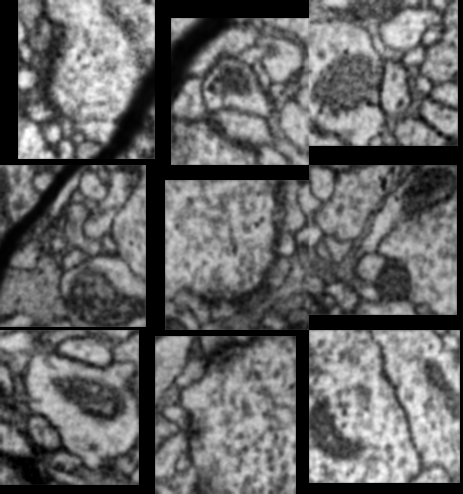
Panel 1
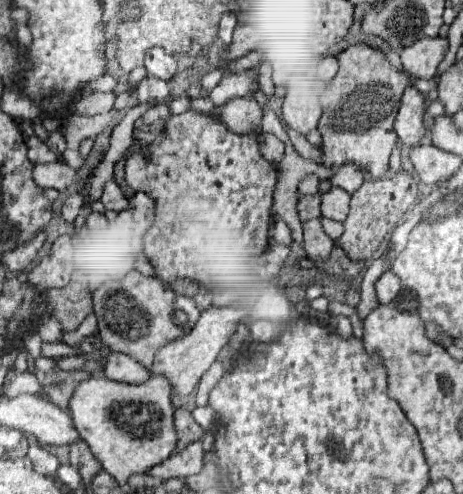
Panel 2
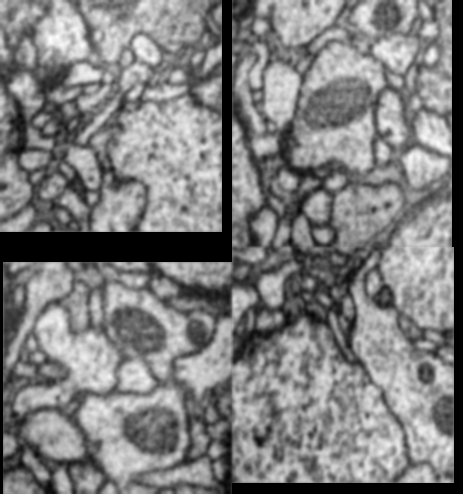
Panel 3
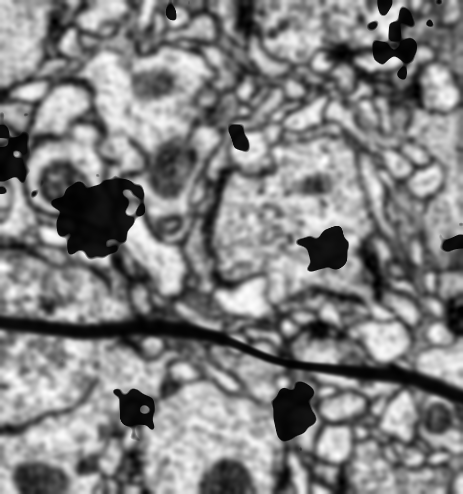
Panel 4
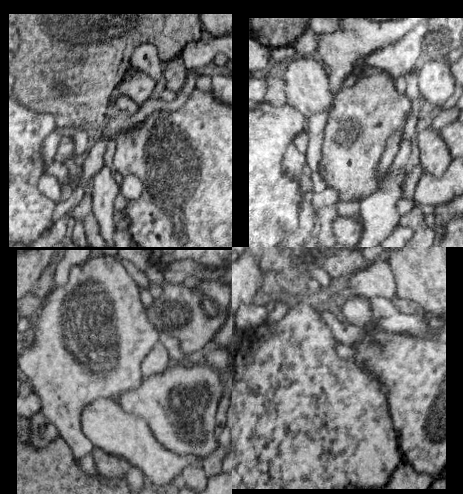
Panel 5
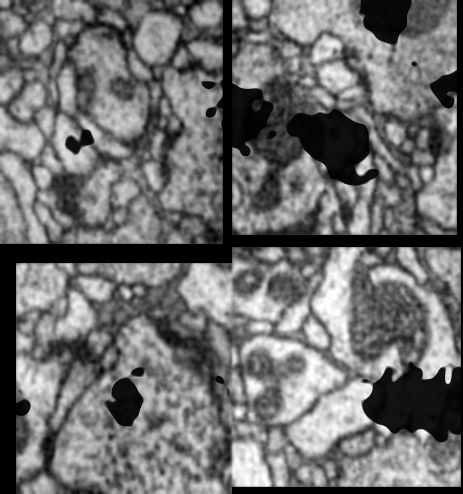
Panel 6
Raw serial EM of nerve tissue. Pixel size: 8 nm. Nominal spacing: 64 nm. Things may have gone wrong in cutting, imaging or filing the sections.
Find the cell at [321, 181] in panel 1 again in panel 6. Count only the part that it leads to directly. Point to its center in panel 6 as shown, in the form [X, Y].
[125, 190]

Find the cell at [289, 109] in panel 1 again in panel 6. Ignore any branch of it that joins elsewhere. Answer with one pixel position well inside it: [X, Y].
[157, 36]

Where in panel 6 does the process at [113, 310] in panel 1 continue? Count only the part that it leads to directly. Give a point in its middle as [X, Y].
[254, 290]

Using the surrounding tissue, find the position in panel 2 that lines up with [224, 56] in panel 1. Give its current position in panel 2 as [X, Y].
[236, 58]

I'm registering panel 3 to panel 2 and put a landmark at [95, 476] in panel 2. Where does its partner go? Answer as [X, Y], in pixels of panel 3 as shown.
[95, 488]

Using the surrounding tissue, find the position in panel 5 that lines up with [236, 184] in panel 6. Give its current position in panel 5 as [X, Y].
[217, 224]

